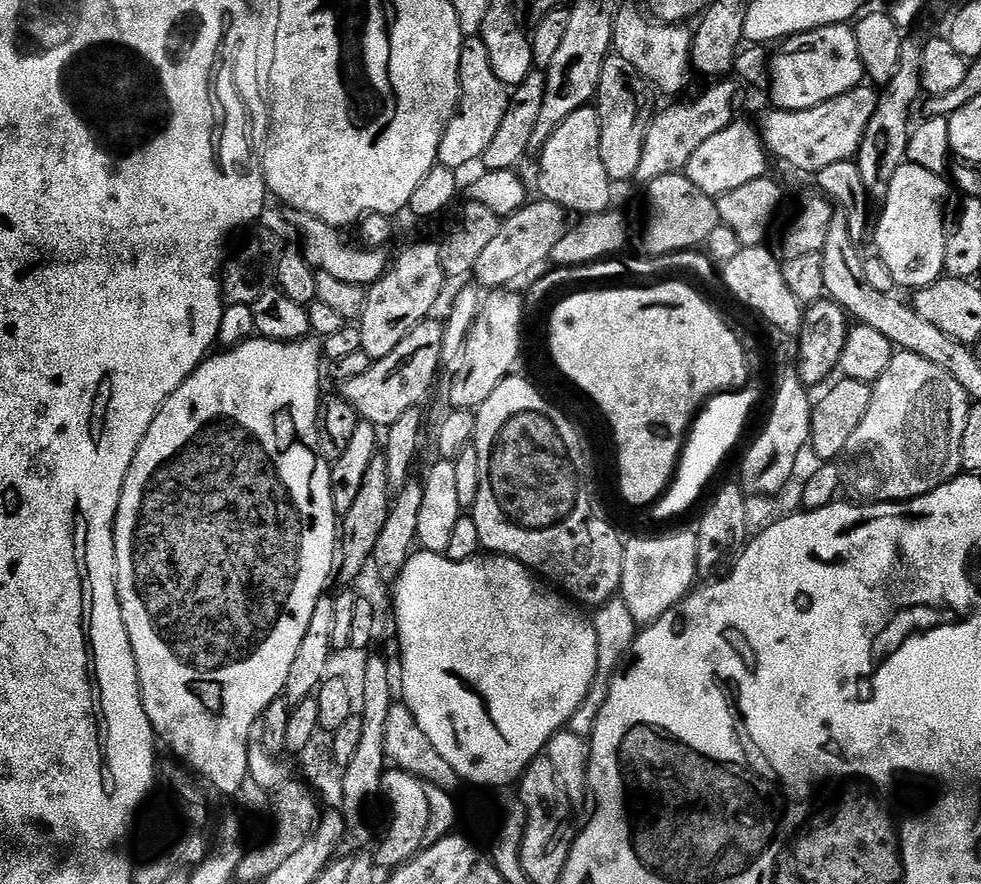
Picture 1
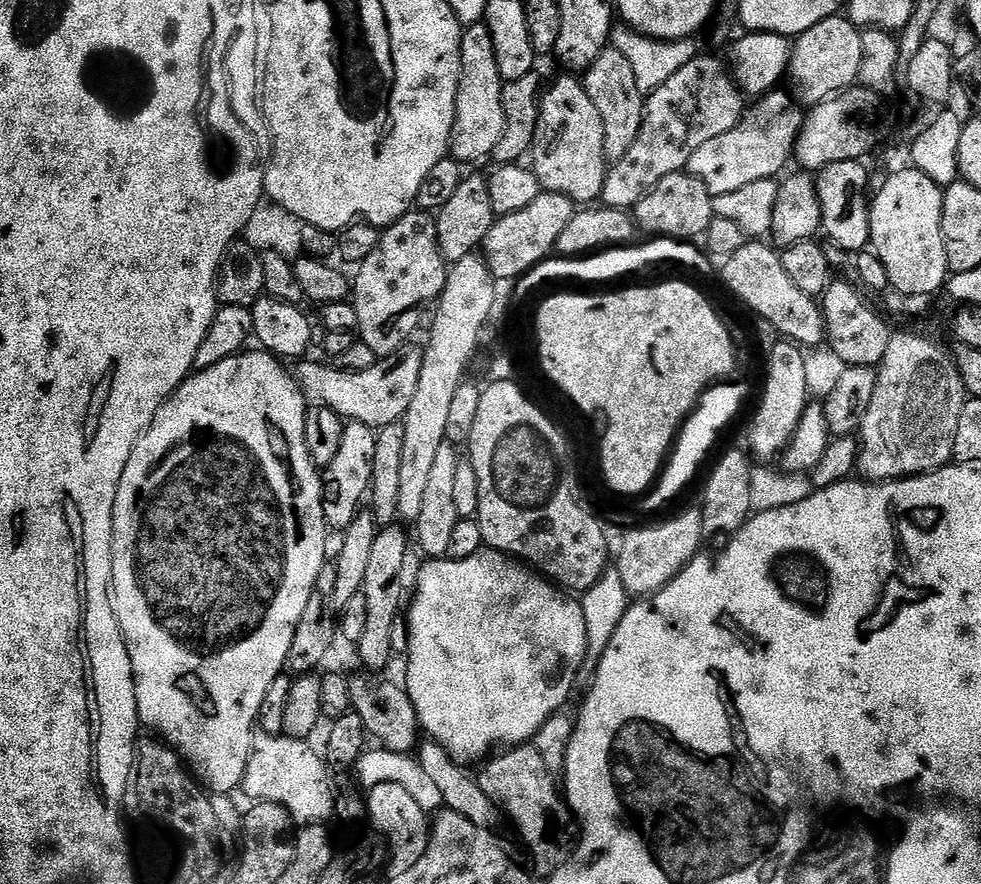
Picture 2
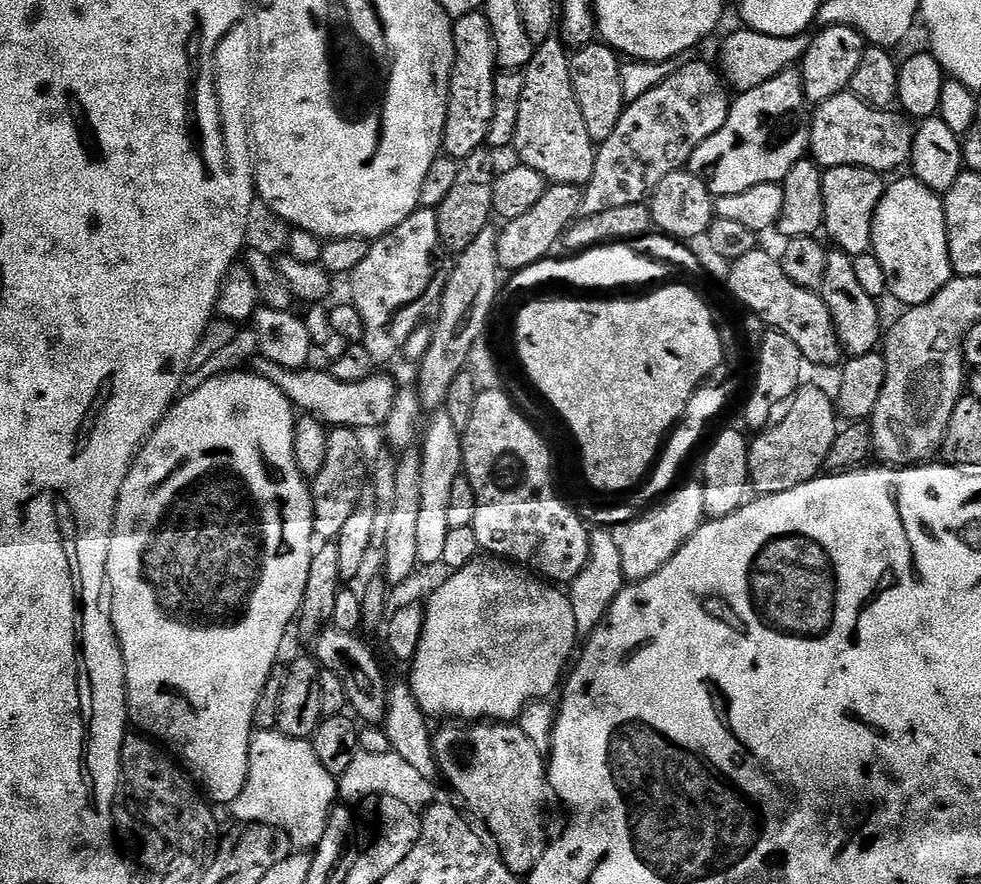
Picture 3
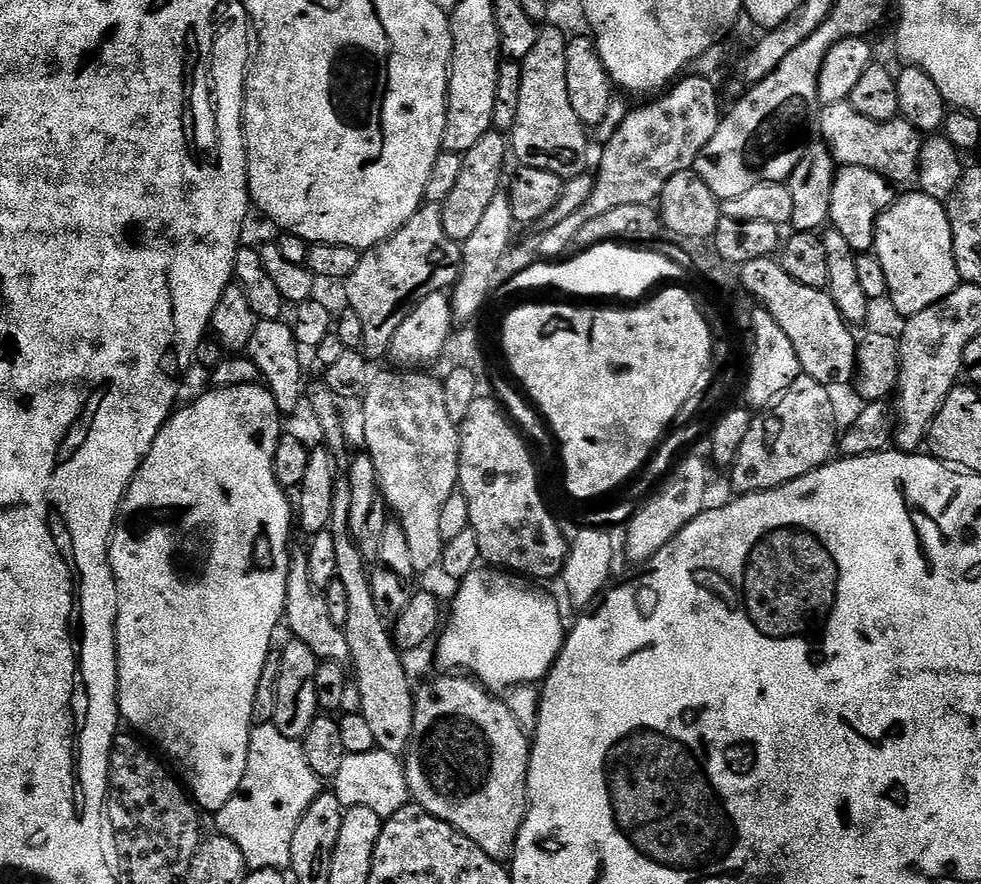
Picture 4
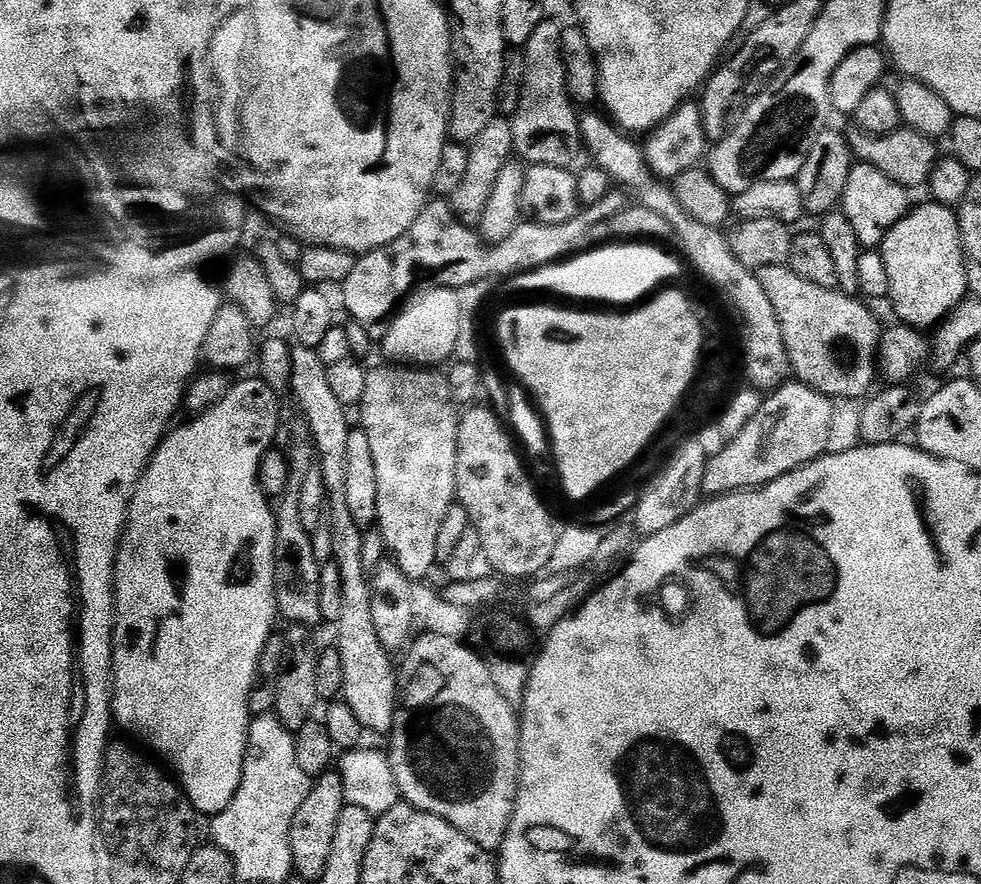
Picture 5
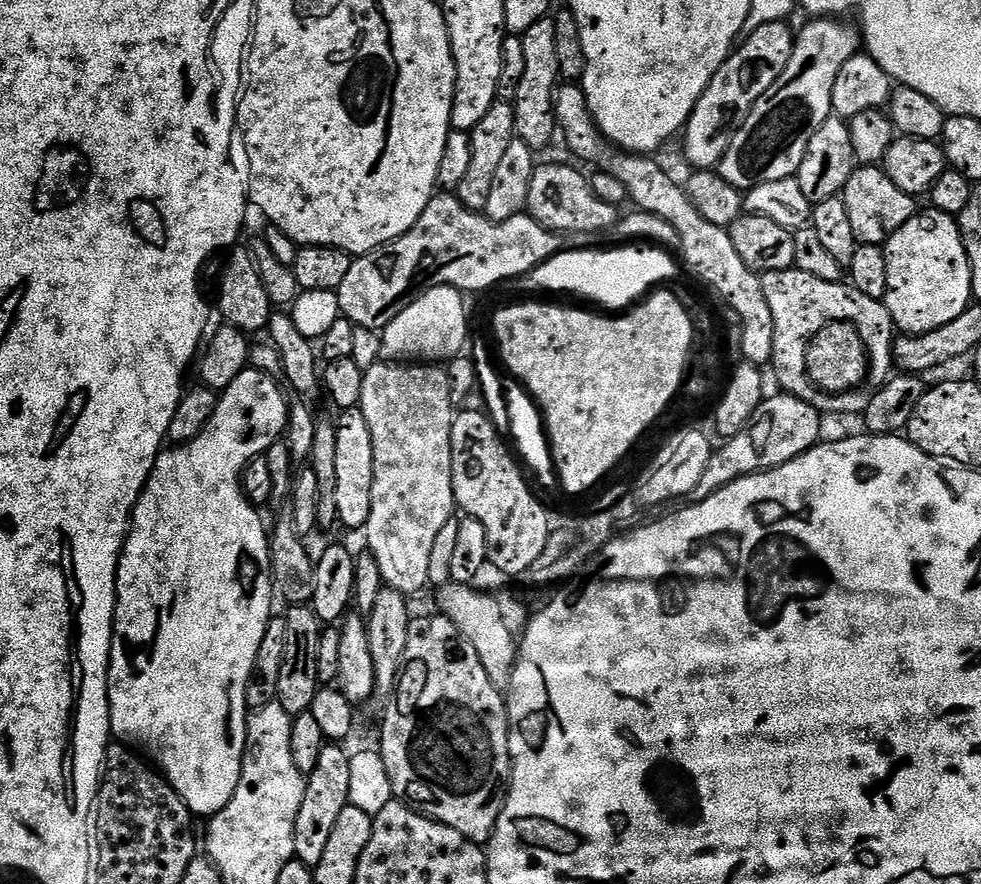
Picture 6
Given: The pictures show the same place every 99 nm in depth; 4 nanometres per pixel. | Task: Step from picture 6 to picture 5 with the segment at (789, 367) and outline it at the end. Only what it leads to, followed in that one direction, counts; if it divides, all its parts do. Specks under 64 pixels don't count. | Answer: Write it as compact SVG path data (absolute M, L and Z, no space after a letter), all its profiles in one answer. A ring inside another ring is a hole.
M782 264L761 268L758 275L762 290L766 290L774 306L774 314L778 314L778 326L782 326L782 342L786 342L791 375L833 401L863 401L873 391L872 383L878 380L876 351L880 349L882 331L882 324L867 308L869 305L847 292L814 286ZM839 344L848 344L852 364L840 364L840 356L836 353Z

